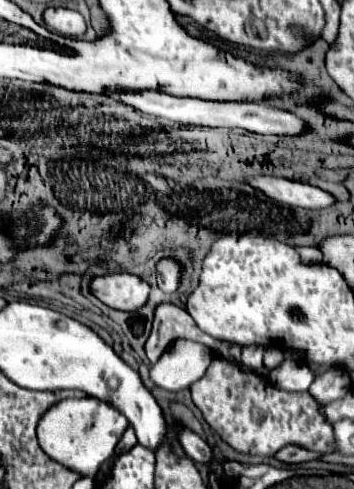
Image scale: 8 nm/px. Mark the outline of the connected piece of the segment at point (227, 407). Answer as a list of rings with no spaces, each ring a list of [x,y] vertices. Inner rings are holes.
[[[213,358],[207,374],[199,382],[195,382],[195,386],[191,386],[191,398],[195,406],[203,412],[207,424],[237,452],[251,454],[251,456],[275,456],[281,448],[289,444],[321,454],[337,452],[333,426],[323,416],[321,404],[309,392],[297,394],[297,392],[279,390],[269,382],[257,380],[257,374],[253,370],[245,370],[241,364],[235,366],[235,362],[223,362],[223,358]]]

